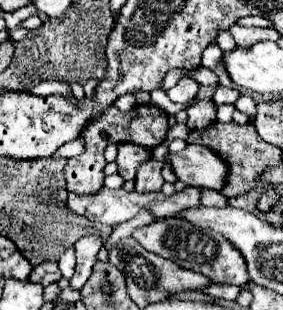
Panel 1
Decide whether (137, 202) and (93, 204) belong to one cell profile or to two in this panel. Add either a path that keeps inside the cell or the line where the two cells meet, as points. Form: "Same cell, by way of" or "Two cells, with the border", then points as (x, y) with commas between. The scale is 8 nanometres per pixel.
Same cell, by way of (116, 203)

